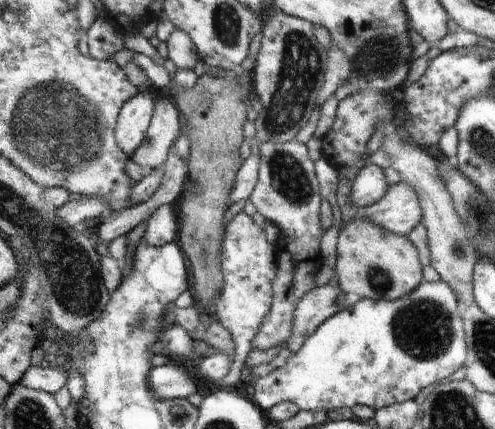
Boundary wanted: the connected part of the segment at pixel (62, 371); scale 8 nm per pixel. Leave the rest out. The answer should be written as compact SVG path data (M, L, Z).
M59 361L52 362L51 366L46 368L40 367L40 365L30 367L20 383L26 388L54 395L55 392L58 392L60 388L67 384L67 377L67 366L65 362Z

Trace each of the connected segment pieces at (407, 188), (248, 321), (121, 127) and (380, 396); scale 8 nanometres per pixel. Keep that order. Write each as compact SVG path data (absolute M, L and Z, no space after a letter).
M400 181L374 205L359 208L362 215L393 233L407 235L422 220L419 194L411 184Z
M240 211L225 228L222 243L221 269L223 272L223 289L221 298L216 303L216 321L228 329L235 344L232 368L218 380L216 386L234 387L246 368L245 362L253 349L253 340L263 323L266 313L272 304L272 283L277 273L279 262L276 260L276 249L268 241L264 227L254 223L252 217Z
M148 86L141 93L138 93L138 96L133 96L124 104L117 120L115 139L118 140L119 147L128 156L132 156L148 134L155 108L154 96L164 95L167 95L165 91Z
M440 279L436 282L423 281L412 292L401 296L400 298L387 301L379 300L373 301L372 299L359 298L354 304L344 308L344 310L338 311L334 316L326 319L318 328L314 331L312 336L304 341L301 349L294 353L290 362L284 368L274 368L274 370L265 377L258 377L251 379L250 382L254 387L254 394L252 401L260 410L269 411L272 406L276 406L281 402L290 401L299 406L299 410L302 411L315 411L315 410L338 410L338 408L352 408L356 405L366 405L373 408L375 411L382 407L393 405L394 403L403 403L406 401L412 401L420 394L422 388L426 386L432 386L436 382L442 382L446 380L448 376L456 372L463 366L467 357L467 344L465 341L465 330L461 319L461 314L458 310L458 299L456 293L452 290L452 287L446 282Z

